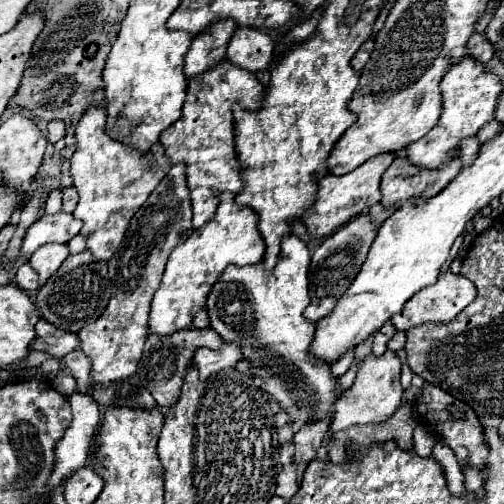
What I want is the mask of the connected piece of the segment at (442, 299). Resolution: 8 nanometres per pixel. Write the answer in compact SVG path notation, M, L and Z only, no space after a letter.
M442 271L442 275L438 277L436 285L430 285L428 289L422 289L420 293L416 293L416 297L412 297L412 301L408 301L408 305L404 305L404 309L394 315L390 321L398 331L408 331L410 327L422 325L426 321L434 321L434 323L448 323L452 321L466 305L470 305L476 297L476 287L472 281L468 281L462 275L454 275L452 271Z

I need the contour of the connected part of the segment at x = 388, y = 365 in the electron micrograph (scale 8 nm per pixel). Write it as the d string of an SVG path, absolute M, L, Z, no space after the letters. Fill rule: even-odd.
M388 349L380 357L368 355L356 373L354 385L334 405L336 411L330 425L330 433L336 433L360 423L384 423L400 407L402 393L404 389L400 385L400 359L396 357L396 353Z

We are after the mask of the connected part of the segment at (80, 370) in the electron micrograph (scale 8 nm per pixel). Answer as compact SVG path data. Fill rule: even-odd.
M74 349L74 351L70 351L68 355L62 357L62 363L76 377L78 391L86 393L86 389L90 389L90 385L92 385L92 381L90 381L90 359L80 349Z

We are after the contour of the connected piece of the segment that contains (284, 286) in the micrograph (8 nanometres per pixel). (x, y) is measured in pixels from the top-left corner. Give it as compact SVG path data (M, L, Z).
M296 235L284 237L280 243L280 261L274 269L266 271L262 263L248 265L248 267L236 267L228 265L224 273L216 279L216 285L212 285L206 301L206 311L210 317L210 327L226 341L226 343L238 343L242 345L244 359L252 363L252 369L256 375L262 377L266 391L284 407L288 417L292 421L314 421L318 417L326 417L332 411L334 401L338 395L334 393L334 387L338 379L332 379L330 365L320 363L308 355L308 345L314 339L314 323L306 321L302 317L304 309L310 303L308 295L308 267L310 267L310 249L304 245L304 241Z

